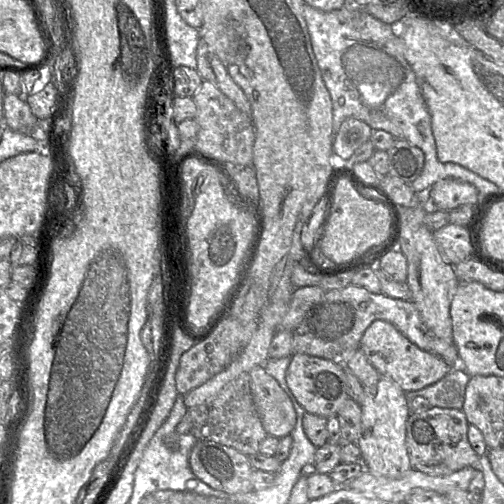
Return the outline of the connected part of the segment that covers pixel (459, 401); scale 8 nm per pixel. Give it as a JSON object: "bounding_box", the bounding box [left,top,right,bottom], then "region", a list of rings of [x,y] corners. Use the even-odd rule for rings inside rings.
{"bounding_box":[407,367,471,409],"region":[[[452,367],[438,382],[420,390],[407,392],[407,401],[417,396],[424,397],[431,407],[461,409],[465,400],[465,390],[471,376],[462,367]]]}

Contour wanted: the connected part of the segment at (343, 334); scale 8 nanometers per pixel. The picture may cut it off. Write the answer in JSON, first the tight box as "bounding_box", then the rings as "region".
{"bounding_box":[290,283,437,365],"region":[[[351,283],[344,288],[323,292],[319,300],[306,307],[299,321],[290,329],[294,353],[316,356],[338,365],[346,365],[359,349],[365,330],[375,320],[390,322],[412,343],[437,355],[434,351],[436,336],[424,324],[411,300],[391,298],[383,293],[375,294]]]}

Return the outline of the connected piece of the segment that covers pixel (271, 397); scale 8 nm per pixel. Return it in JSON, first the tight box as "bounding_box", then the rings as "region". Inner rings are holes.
{"bounding_box":[249,366,297,439],"region":[[[263,366],[252,369],[249,379],[253,402],[266,433],[279,439],[290,435],[297,415],[288,395]]]}

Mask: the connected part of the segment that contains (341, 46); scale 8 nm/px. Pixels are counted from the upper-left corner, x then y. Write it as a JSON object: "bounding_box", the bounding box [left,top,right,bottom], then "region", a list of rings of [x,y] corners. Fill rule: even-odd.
{"bounding_box":[303,3,500,197],"region":[[[345,3],[340,9],[321,11],[307,4],[303,6],[303,17],[307,25],[312,50],[332,101],[334,136],[341,123],[346,118],[352,117],[364,121],[373,130],[384,130],[396,139],[406,140],[420,148],[425,156],[424,168],[420,176],[410,184],[417,193],[426,193],[433,184],[445,178],[453,178],[474,185],[479,191],[479,197],[500,190],[495,183],[463,165],[455,162],[443,163],[438,159],[432,133],[431,115],[418,86],[415,73],[405,59],[402,42],[396,36],[397,27],[378,20],[363,7]]]}

